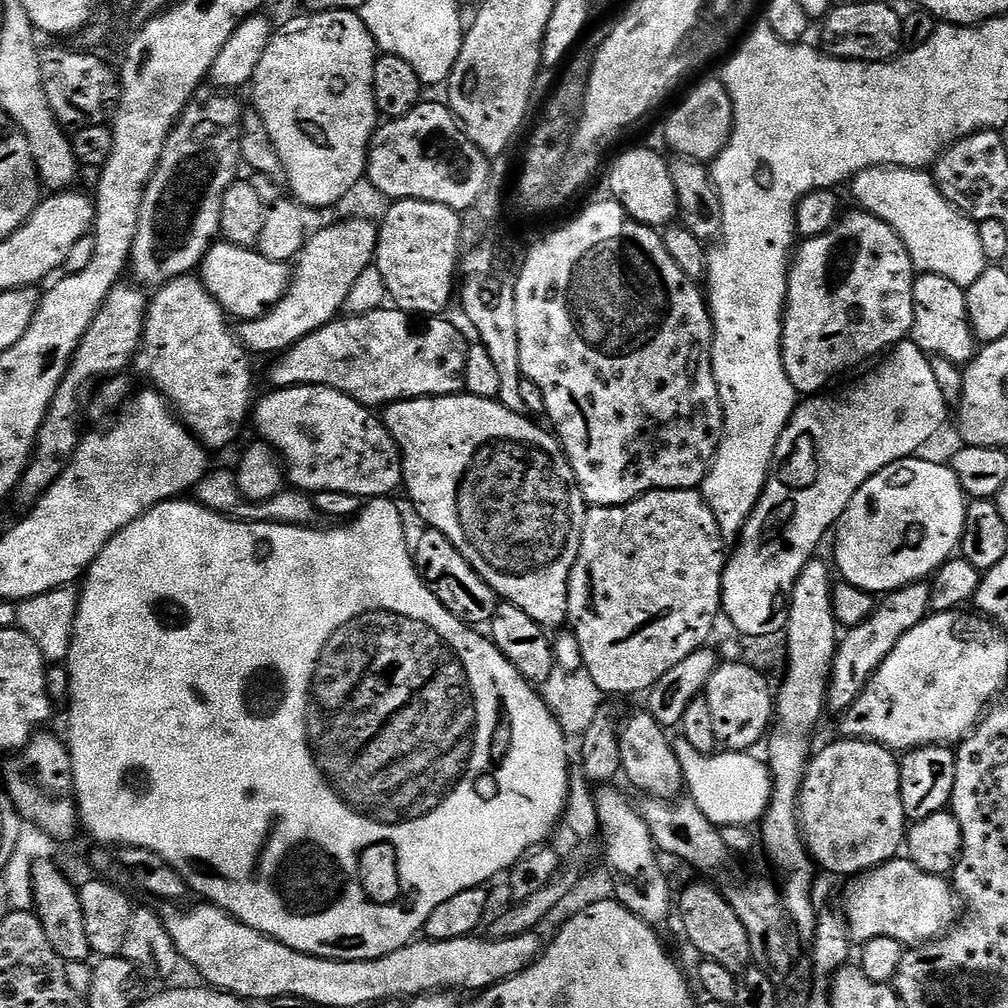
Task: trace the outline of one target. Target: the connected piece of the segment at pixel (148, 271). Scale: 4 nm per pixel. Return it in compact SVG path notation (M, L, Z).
M220 90L204 91L196 92L173 125L140 203L138 230L130 257L130 274L132 272L131 279L144 290L158 289L174 278L195 273L199 269L200 261L212 247L220 230L222 194L238 176L236 164L242 135L240 104L232 97L235 95Z

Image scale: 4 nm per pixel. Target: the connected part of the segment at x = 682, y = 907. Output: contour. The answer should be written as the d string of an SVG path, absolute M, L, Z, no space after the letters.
M692 884L684 893L678 896L678 916L680 924L684 927L684 936L692 943L692 948L706 960L719 962L726 966L726 970L737 974L744 971L753 963L752 944L754 938L742 926L742 918L734 914L723 895L720 896L708 884Z

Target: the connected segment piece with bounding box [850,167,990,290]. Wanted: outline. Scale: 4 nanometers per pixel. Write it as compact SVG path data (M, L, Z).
M867 168L852 177L851 188L853 198L860 203L857 205L863 211L886 222L886 226L890 226L890 230L894 230L894 234L902 238L912 259L912 267L917 273L933 272L942 278L950 278L950 282L966 290L971 284L978 282L985 268L989 267L990 262L982 254L982 242L978 239L979 223L961 213L942 196L931 171L919 168Z

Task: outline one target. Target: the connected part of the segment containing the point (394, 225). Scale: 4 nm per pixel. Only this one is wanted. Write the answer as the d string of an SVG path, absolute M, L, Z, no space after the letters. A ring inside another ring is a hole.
M398 200L387 205L388 213L384 221L379 221L376 233L376 254L374 266L382 274L382 282L386 282L387 299L400 311L409 314L436 318L454 298L452 278L458 274L458 259L461 257L460 236L462 237L462 216L450 206L442 206L438 202L425 200Z

